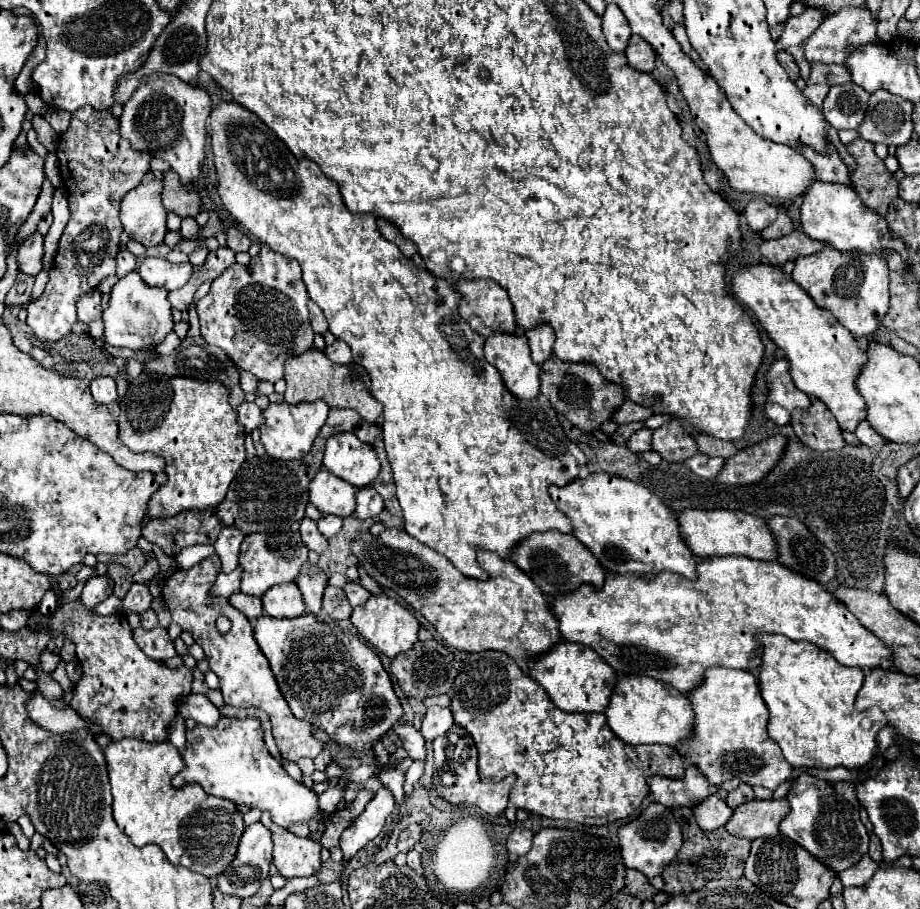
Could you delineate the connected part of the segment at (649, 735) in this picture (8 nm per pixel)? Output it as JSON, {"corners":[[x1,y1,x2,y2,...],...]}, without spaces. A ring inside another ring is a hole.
{"corners":[[617,677,609,705,605,709,611,731,629,745,665,743,675,747,681,739,691,735,693,709,687,695,679,693,673,685,657,681,653,677]]}

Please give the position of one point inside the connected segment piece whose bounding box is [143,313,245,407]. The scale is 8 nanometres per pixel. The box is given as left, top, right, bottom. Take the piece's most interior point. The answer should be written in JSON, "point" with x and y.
{"point":[193,358]}

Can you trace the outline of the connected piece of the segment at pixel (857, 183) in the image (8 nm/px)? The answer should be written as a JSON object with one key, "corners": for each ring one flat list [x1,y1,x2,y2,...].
{"corners":[[857,137,847,145,847,151,855,159,855,167,849,169,851,187,869,209,885,217,889,201,897,197,899,183,885,169,883,161,873,153,873,143,861,141]]}

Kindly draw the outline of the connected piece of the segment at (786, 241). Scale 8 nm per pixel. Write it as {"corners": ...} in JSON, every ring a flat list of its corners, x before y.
{"corners":[[795,229,787,237,763,241,761,247,759,247,759,251,761,251,761,255,765,257,767,263,771,263,771,265,783,265,787,261,795,261,797,257,805,257,805,255,811,255,815,251,821,251,823,247,825,247,823,241,809,239,803,231]]}

